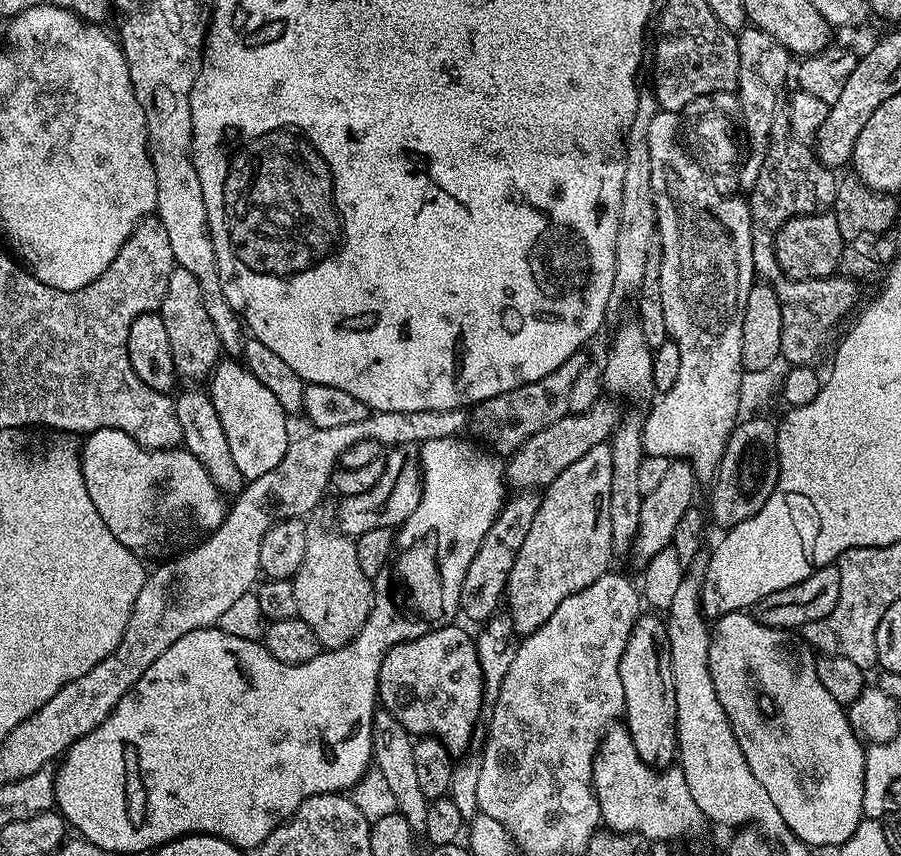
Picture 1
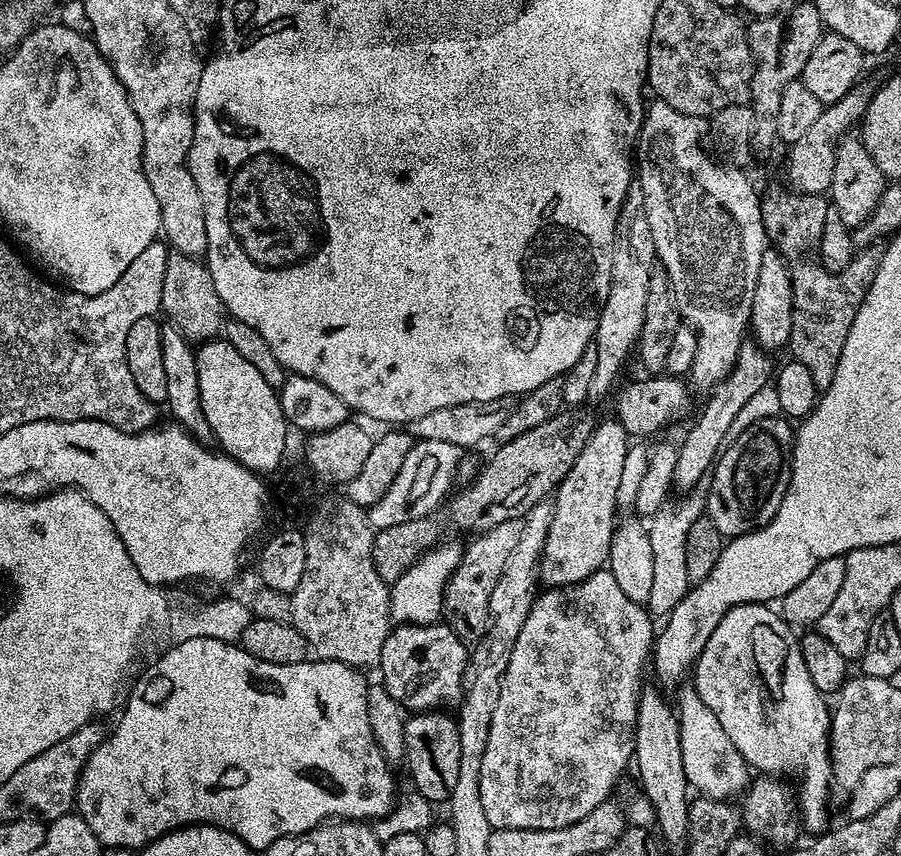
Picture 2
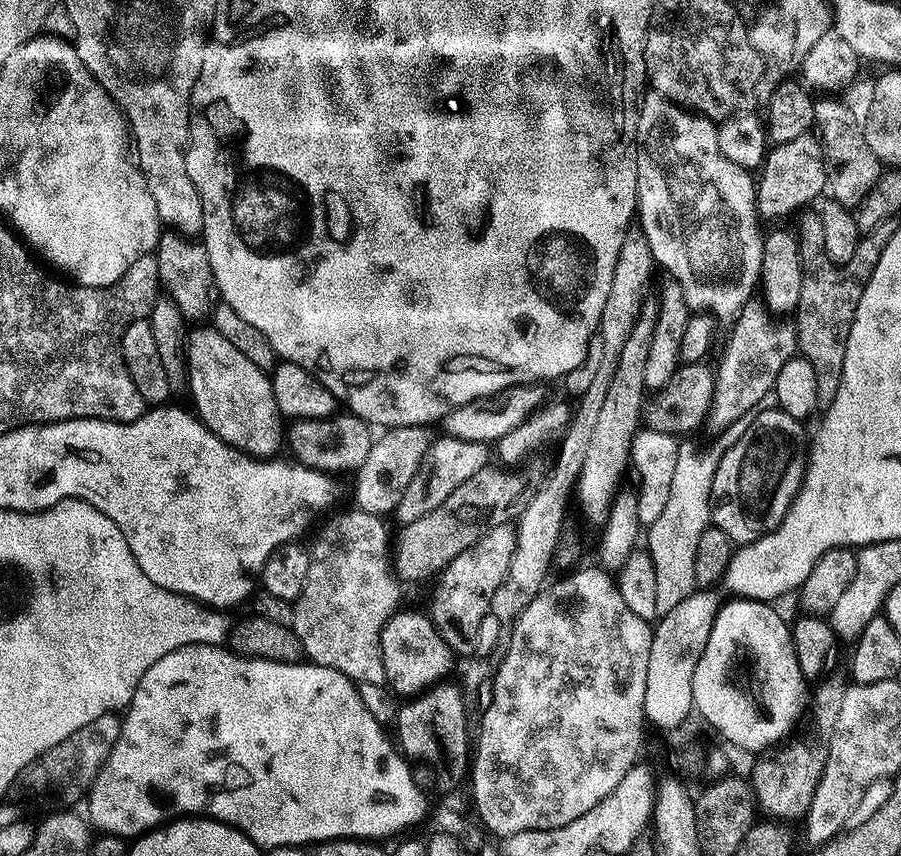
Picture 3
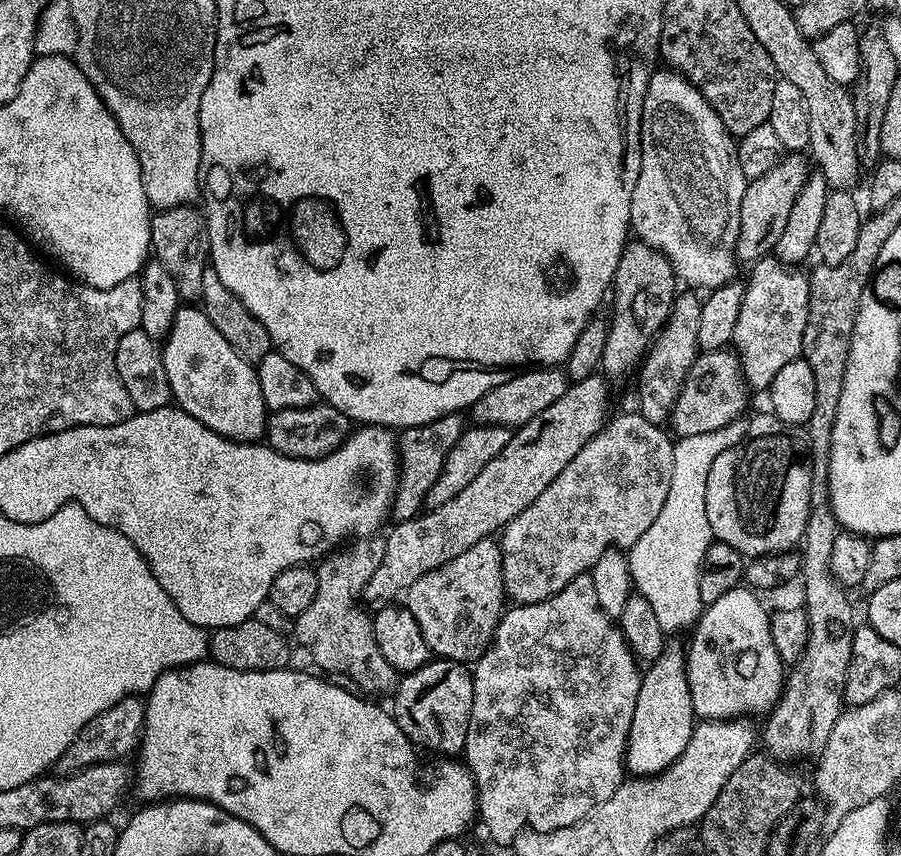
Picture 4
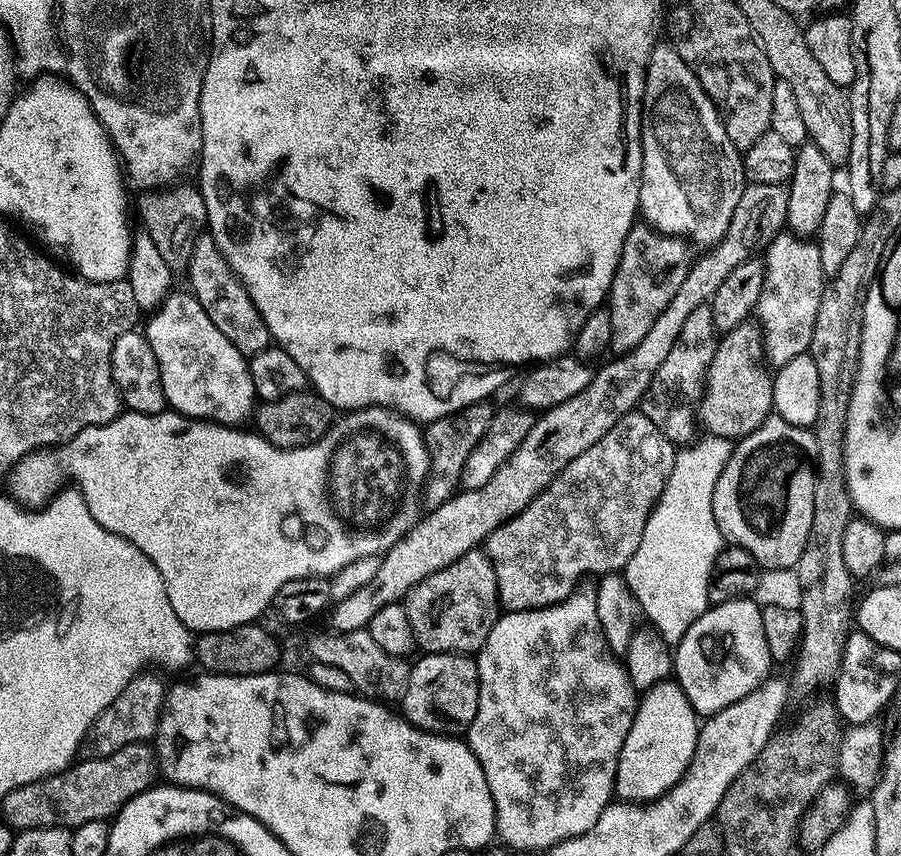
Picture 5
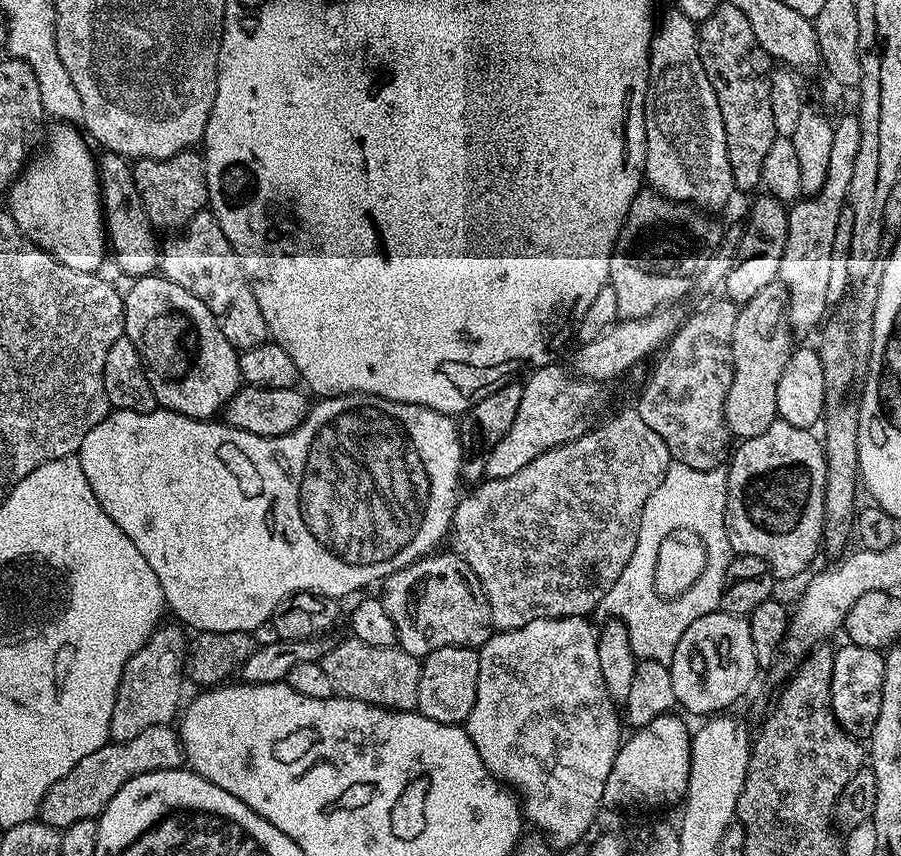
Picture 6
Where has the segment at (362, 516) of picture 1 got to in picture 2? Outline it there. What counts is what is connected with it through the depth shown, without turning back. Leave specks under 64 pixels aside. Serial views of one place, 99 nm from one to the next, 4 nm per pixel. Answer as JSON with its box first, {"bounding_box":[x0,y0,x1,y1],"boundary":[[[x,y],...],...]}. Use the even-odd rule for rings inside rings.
{"bounding_box":[366,440,462,530],"boundary":[[[416,440],[410,454],[406,454],[402,462],[402,470],[398,470],[398,478],[390,484],[390,490],[378,498],[366,509],[368,521],[373,530],[386,526],[399,526],[402,522],[414,522],[423,516],[433,515],[444,495],[449,495],[452,479],[456,476],[456,467],[460,464],[462,449],[450,446],[450,442],[430,442]],[[448,492],[448,493],[447,493]]]}

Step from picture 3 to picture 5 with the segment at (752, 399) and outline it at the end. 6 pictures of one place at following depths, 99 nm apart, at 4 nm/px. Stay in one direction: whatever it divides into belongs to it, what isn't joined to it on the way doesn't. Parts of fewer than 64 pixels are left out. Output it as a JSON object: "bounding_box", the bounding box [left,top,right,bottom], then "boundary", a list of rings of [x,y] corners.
{"bounding_box":[756,230,826,366],"boundary":[[[791,230],[779,232],[768,244],[762,259],[764,261],[764,281],[760,301],[756,304],[756,312],[764,333],[766,359],[769,365],[779,366],[790,362],[790,358],[798,358],[808,352],[814,334],[814,322],[818,322],[818,306],[822,306],[826,277],[822,270],[822,257],[818,254],[815,239],[805,238]]]}

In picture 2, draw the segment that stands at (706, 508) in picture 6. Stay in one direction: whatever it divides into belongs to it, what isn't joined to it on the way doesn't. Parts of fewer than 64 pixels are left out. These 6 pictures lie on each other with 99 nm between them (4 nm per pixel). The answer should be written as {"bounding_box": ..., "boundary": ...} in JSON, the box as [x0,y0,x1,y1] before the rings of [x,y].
{"bounding_box":[647,490,706,618],"boundary":[[[692,490],[680,501],[669,503],[651,517],[648,537],[650,546],[654,546],[654,582],[651,584],[647,609],[653,617],[664,618],[682,602],[682,598],[690,587],[686,578],[686,534],[690,526],[706,512],[706,496],[703,491]]]}

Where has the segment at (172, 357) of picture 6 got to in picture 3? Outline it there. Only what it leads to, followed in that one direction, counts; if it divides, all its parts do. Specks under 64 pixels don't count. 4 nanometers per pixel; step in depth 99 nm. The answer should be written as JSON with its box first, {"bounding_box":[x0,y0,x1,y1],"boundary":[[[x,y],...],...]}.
{"bounding_box":[186,326,284,458],"boundary":[[[196,326],[186,336],[186,385],[192,391],[192,404],[195,415],[206,425],[222,442],[234,446],[247,456],[257,458],[272,458],[282,448],[284,428],[278,406],[274,402],[274,392],[269,373],[263,368],[254,366],[250,358],[244,357],[231,342],[226,342],[222,334],[211,326]]]}

